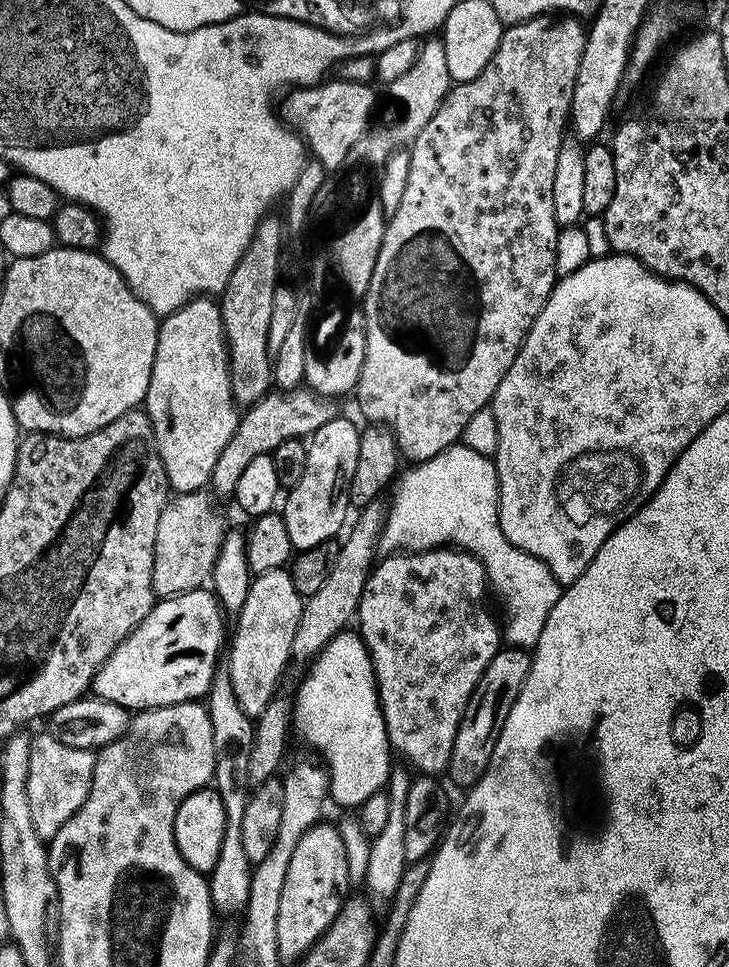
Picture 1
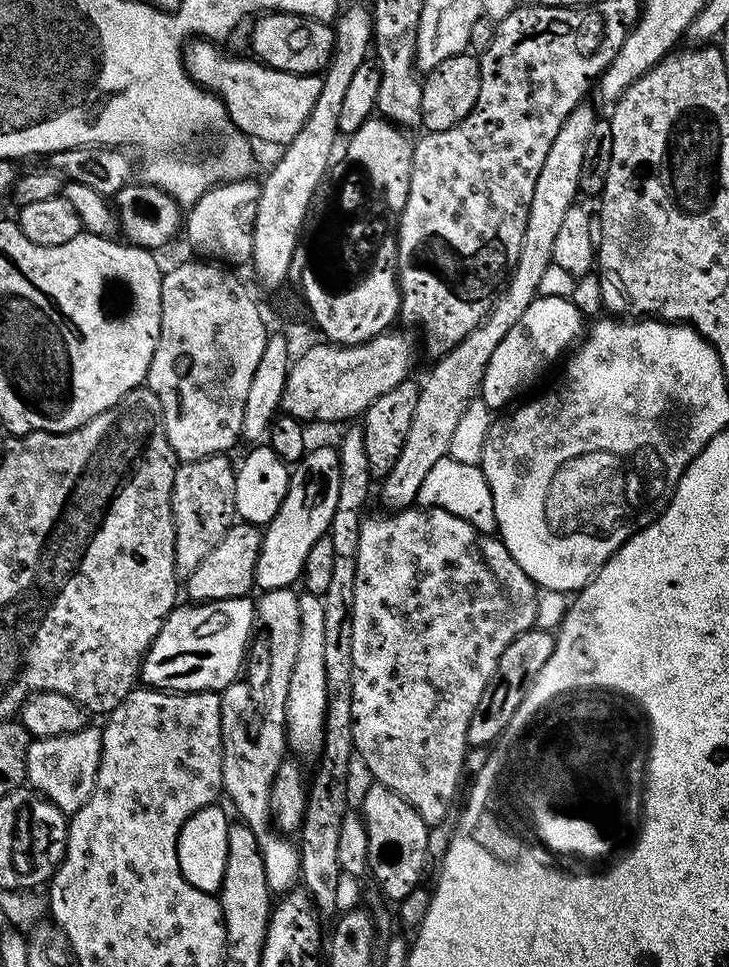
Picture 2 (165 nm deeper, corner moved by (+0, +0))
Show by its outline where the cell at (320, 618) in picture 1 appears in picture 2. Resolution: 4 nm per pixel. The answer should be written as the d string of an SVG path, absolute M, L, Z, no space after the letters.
M581 102L574 108L562 122L562 130L558 130L558 135L554 137L554 146L550 146L550 151L546 153L546 162L542 162L542 174L538 174L538 182L534 182L534 198L530 198L530 210L528 211L528 221L526 222L526 234L522 238L522 250L518 254L516 264L496 299L492 301L492 309L488 316L462 342L448 349L443 356L435 361L436 365L425 374L424 380L419 381L420 393L418 394L418 406L414 409L414 419L410 422L410 430L406 433L406 443L402 445L402 450L398 453L398 458L394 461L394 467L390 474L386 474L379 481L380 500L385 504L385 509L399 510L411 508L416 504L416 495L422 487L422 482L426 474L430 474L431 468L439 462L443 456L448 455L450 450L450 437L454 434L454 429L458 426L458 421L462 414L466 414L466 406L470 406L472 400L477 399L480 391L480 383L486 374L486 366L490 362L490 354L506 338L510 326L522 318L522 310L530 306L530 302L536 299L538 289L542 282L542 274L546 274L549 264L552 263L552 251L554 250L554 234L558 234L558 229L562 227L562 218L566 210L577 199L580 192L580 175L582 174L582 157L586 150L586 142L590 139L590 130L594 130L598 114L588 105L588 102Z

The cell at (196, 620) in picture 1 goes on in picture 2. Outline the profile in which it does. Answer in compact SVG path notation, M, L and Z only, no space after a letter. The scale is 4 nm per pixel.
M251 595L229 600L192 602L189 608L177 606L166 618L158 638L140 663L139 679L149 688L165 692L215 692L237 683L248 635L257 623L256 606Z

